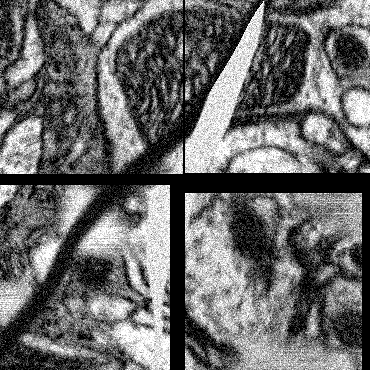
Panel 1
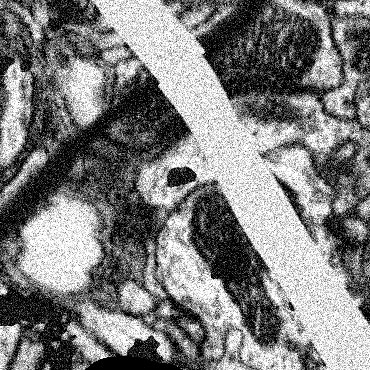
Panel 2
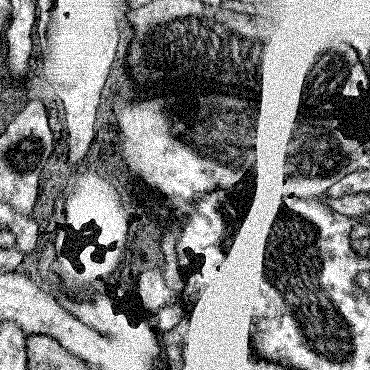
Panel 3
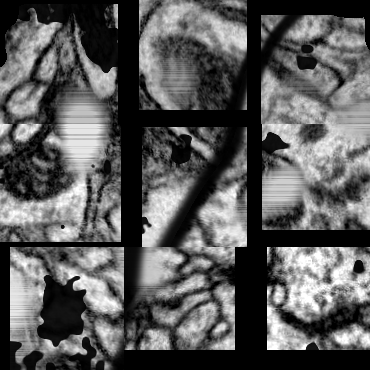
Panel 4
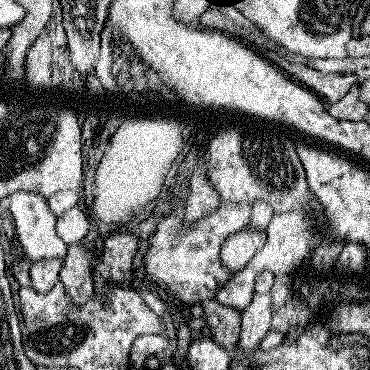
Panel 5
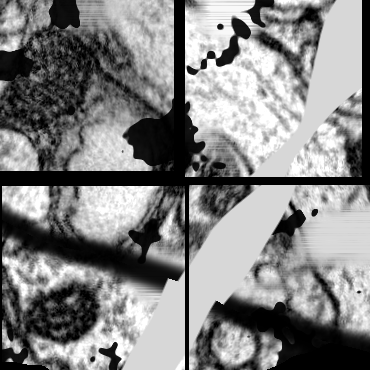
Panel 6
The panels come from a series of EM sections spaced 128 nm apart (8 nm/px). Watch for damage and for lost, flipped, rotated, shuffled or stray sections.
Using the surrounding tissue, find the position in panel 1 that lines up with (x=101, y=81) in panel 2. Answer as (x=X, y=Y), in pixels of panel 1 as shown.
(x=108, y=44)

